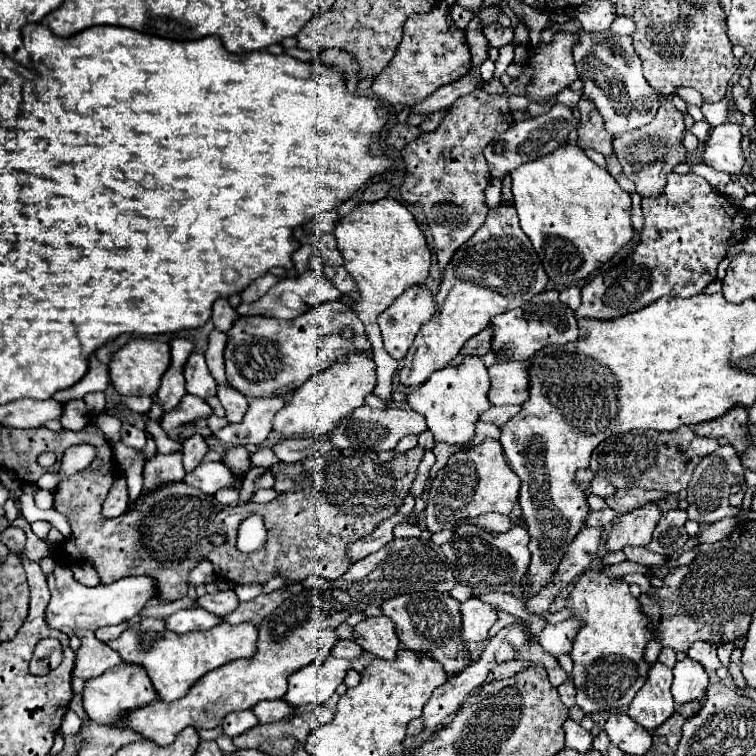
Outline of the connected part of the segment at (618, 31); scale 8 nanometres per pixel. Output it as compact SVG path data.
M618 16L610 26L610 31L615 35L632 35L635 31L636 25L630 20L623 16Z

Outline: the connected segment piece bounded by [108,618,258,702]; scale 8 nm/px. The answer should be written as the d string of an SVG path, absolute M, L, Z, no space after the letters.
M144 618L136 628L128 628L120 638L110 640L110 648L118 650L124 662L142 664L158 692L158 698L164 702L172 702L184 698L190 686L200 680L206 672L216 670L228 662L240 658L252 658L256 652L258 630L254 624L218 624L210 630L188 632L188 634L172 634L164 630L164 620L160 618Z

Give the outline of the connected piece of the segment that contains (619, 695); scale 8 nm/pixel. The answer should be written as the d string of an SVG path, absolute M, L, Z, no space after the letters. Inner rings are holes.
M604 566L590 568L574 584L566 608L574 618L584 622L570 652L574 660L572 680L576 684L576 704L584 714L628 708L646 682L650 666L644 662L642 652L652 640L648 618L640 612L640 604L630 594L628 582L604 572Z

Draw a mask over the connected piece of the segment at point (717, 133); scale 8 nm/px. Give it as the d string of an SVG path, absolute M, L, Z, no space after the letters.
M720 124L710 130L710 140L704 146L702 160L714 170L740 174L744 166L744 156L740 150L740 124Z

